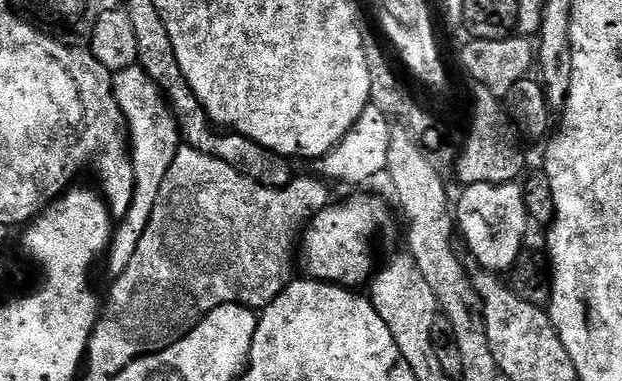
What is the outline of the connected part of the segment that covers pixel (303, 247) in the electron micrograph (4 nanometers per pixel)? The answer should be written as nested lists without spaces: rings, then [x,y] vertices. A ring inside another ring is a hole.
[[[351,196],[344,204],[328,203],[302,229],[297,244],[297,264],[303,267],[302,275],[340,286],[351,282],[347,280],[366,281],[372,271],[369,240],[390,224],[390,210],[375,196]]]

